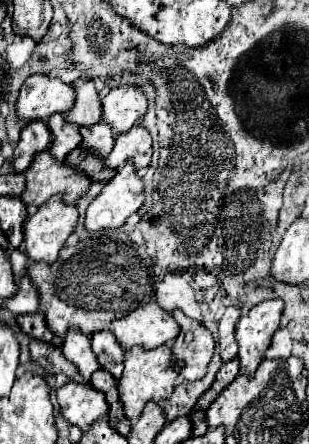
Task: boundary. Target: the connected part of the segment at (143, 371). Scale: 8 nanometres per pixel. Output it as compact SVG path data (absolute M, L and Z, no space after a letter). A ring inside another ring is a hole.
M160 345L156 349L144 349L144 347L132 347L126 351L126 361L124 361L124 373L118 379L118 391L120 391L120 401L124 405L126 417L128 419L136 419L140 417L142 409L146 407L146 403L152 401L162 401L168 399L174 391L176 379L180 375L180 367L182 363L178 363L172 355L172 347L170 345Z

